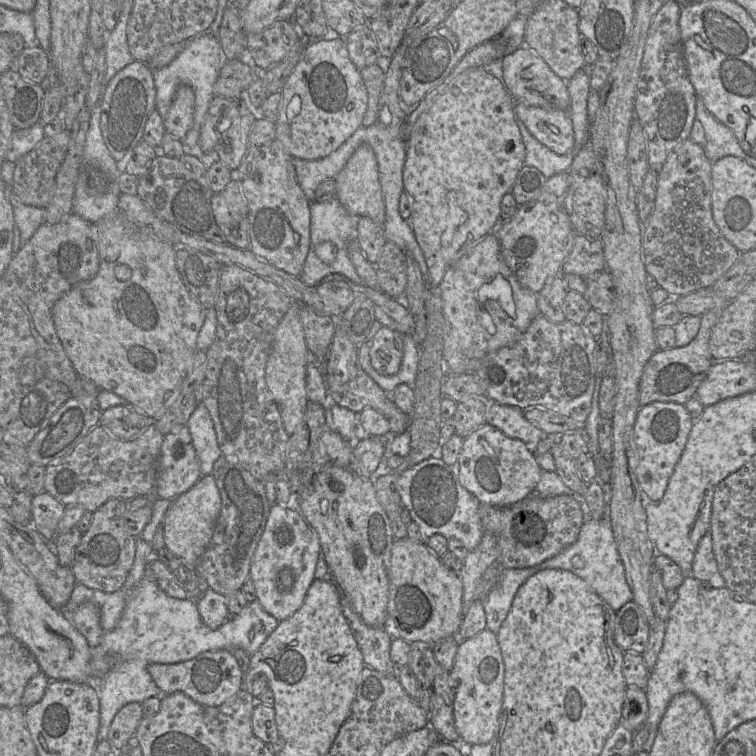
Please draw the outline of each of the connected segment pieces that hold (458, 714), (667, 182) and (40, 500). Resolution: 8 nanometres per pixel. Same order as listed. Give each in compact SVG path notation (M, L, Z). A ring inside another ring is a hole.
M485 629L474 637L461 640L455 655L453 666L449 672L454 690L453 715L460 742L467 745L488 744L493 742L499 730L499 717L504 692L504 662L497 636Z
M690 138L684 140L679 144L668 156L662 169L658 173L657 194L654 203L654 208L647 223L644 223L642 230L642 253L643 262L646 272L653 276L659 286L664 289L671 297L679 297L692 293L702 288L710 288L725 272L727 272L737 261L740 252L722 235L718 226L716 225L711 207L711 193L712 193L712 179L711 167L712 162L706 157L703 146L697 144Z
M47 491L33 496L32 521L35 528L48 542L53 542L56 537L58 523L65 509L66 506Z

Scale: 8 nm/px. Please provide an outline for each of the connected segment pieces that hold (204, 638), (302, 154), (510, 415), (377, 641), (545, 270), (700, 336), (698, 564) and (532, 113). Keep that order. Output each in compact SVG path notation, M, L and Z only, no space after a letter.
M145 575L130 592L117 626L110 631L105 631L100 642L103 651L116 654L116 665L102 679L89 679L89 683L98 691L100 702L98 741L108 738L109 729L115 715L125 705L131 702L142 704L150 697L158 697L162 700L164 693L156 685L148 671L150 664L184 662L191 660L203 652L221 649L234 650L241 648L249 655L253 655L273 633L280 622L266 612L258 600L248 603L238 615L232 616L233 618L226 621L220 628L213 630L202 621L197 607L197 600L171 597L158 586L153 577Z
M345 38L336 39L317 39L307 40L307 45L303 51L303 54L296 65L295 69L287 79L285 85L280 90L282 99L279 105L279 115L276 121L276 140L279 141L287 154L293 158L299 158L304 160L318 160L328 156L330 153L339 148L360 126L368 107L368 92L365 83L362 79L360 70L352 62Z
M490 402L486 423L496 427L509 438L523 441L532 452L545 433L528 421L523 410L516 406Z
M343 595L342 610L363 655L365 665L385 675L396 675L397 670L390 658L392 637L384 628L365 624Z
M568 172L550 177L537 199L518 205L515 215L500 222L495 231L504 263L523 287L536 294L543 289L548 279L561 274L562 265L570 254L577 235L564 206L568 189Z
M709 311L701 316L701 324L696 337L684 347L657 350L648 360L641 380L639 402L641 406L660 401L685 404L707 375L713 358L709 349L712 328L717 322L719 311Z
M709 529L698 543L692 562L691 575L701 582L708 582L713 588L725 587L715 555L713 553L712 533Z
M516 102L515 115L529 132L553 152L564 155L574 148L574 128L568 111L527 106Z

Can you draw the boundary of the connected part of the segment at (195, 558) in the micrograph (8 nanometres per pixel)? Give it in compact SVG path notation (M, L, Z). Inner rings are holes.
M201 476L192 488L173 501L164 515L164 540L168 549L195 568L211 543L220 510L221 497L214 477Z

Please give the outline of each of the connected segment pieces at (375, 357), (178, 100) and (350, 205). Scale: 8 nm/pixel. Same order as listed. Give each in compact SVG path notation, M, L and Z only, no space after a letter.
M382 327L374 336L370 346L371 365L381 375L396 374L403 359L403 339L400 333Z
M182 84L177 88L171 107L163 119L166 132L183 140L192 127L195 110L195 94L192 88Z
M363 144L347 161L345 167L335 177L335 197L348 213L357 217L368 217L378 224L385 222L385 203L379 181L378 164L373 149Z

